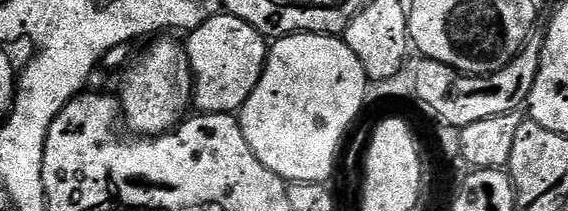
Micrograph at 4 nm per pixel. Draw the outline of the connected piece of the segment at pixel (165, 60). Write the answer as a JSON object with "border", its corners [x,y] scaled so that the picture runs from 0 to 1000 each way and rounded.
{"border":[[[292,180],[273,185],[273,209],[213,346],[215,403],[204,431],[220,602],[224,588],[250,654],[301,621],[329,545],[327,507],[333,517],[338,493],[338,365],[326,223],[315,194],[312,209],[306,190],[285,185]]]}

